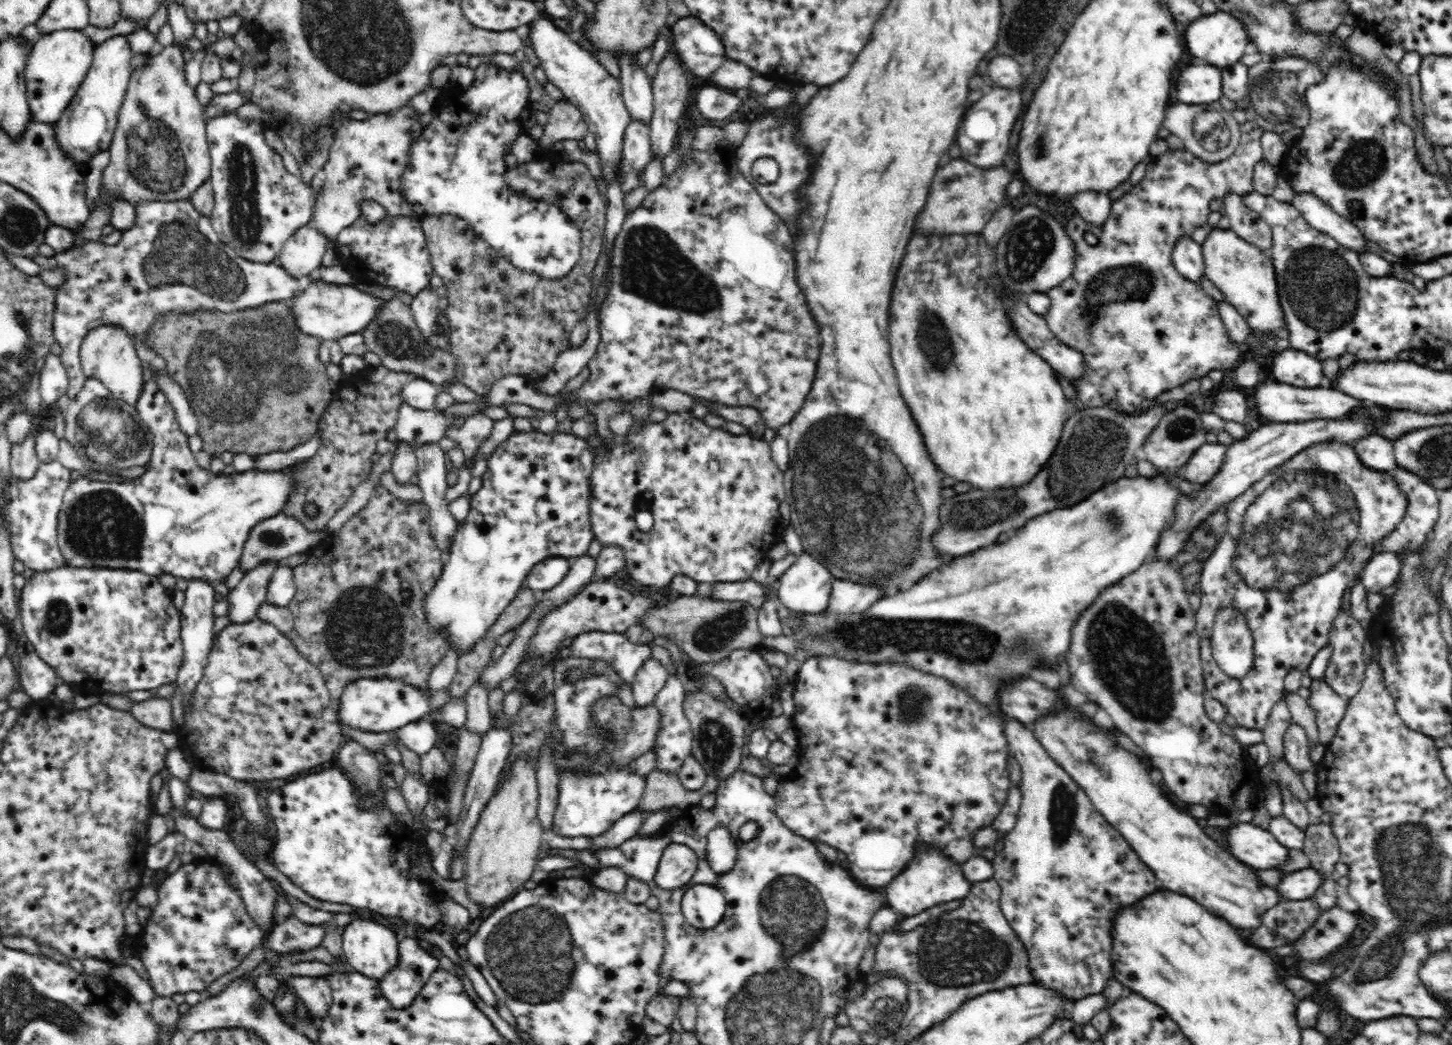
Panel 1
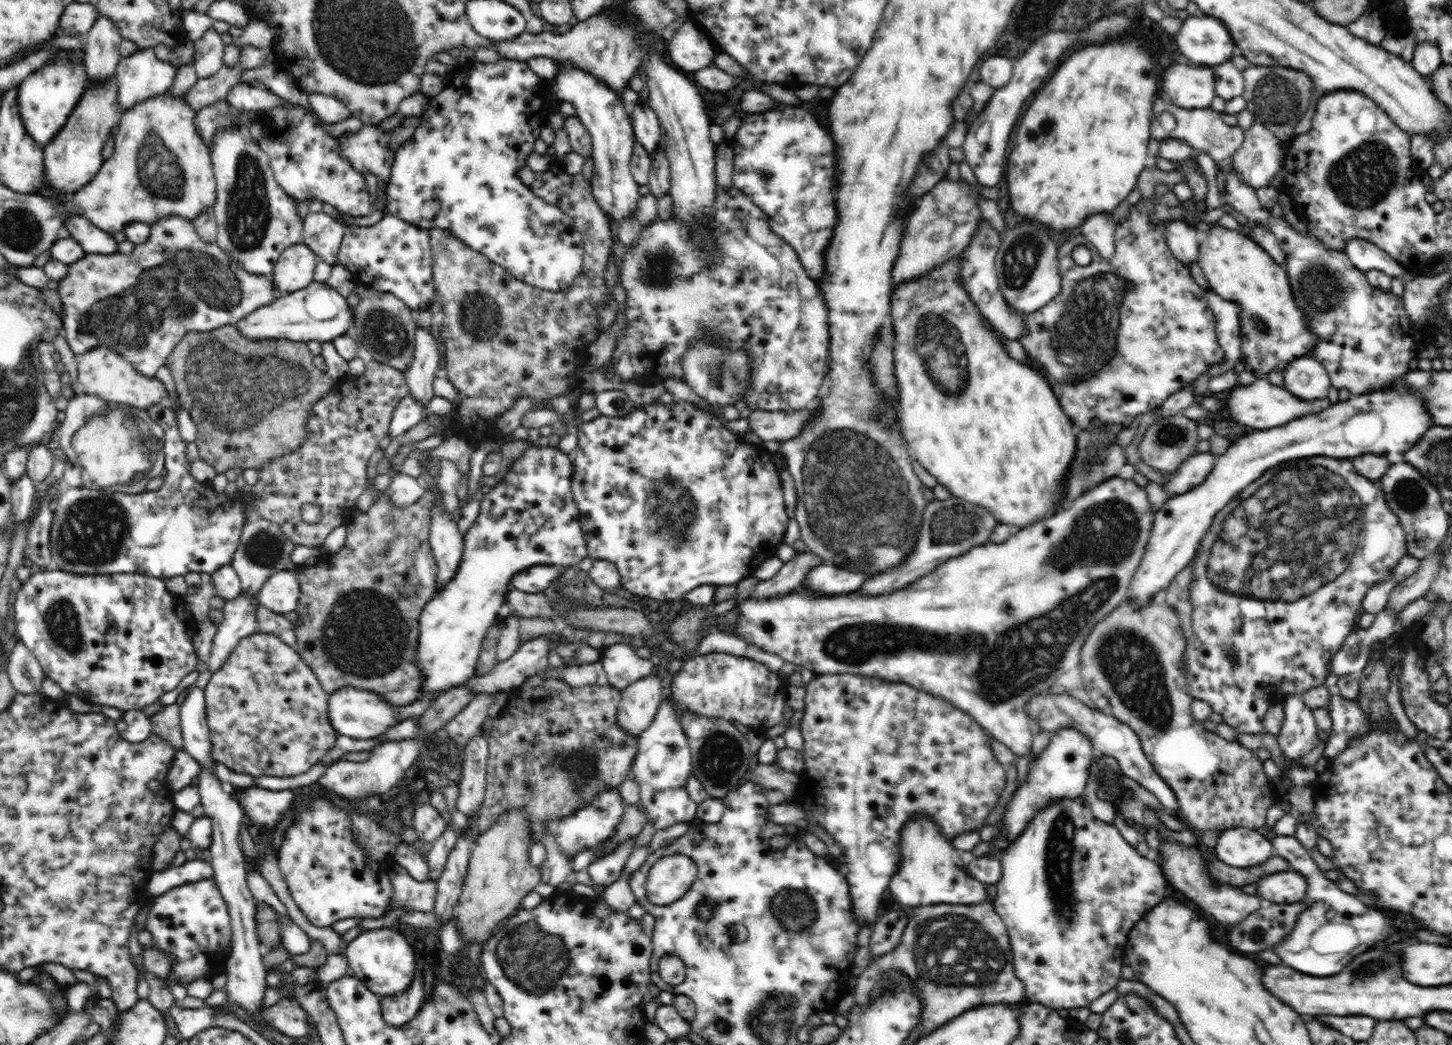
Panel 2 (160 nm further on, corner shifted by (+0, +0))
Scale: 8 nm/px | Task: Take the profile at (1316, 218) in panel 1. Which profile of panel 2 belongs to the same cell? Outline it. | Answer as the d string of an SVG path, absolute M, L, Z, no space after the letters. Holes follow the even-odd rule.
M1352 238L1346 242L1344 248L1348 258L1353 265L1363 273L1368 270L1381 270L1391 278L1404 278L1404 283L1412 281L1416 275L1408 273L1408 270L1400 266L1387 252L1379 246L1373 245L1370 241L1362 238Z

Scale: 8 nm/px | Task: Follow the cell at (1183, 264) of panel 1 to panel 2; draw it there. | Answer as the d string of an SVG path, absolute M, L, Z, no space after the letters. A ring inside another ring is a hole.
M1170 221L1166 225L1164 233L1165 241L1176 259L1184 265L1190 266L1196 262L1201 253L1201 235L1184 221Z

